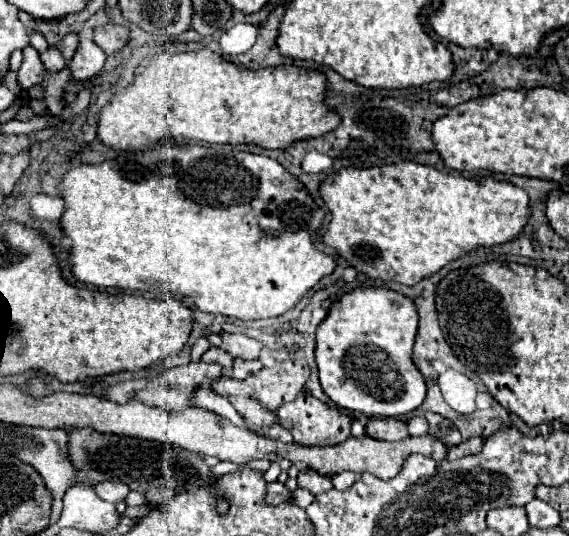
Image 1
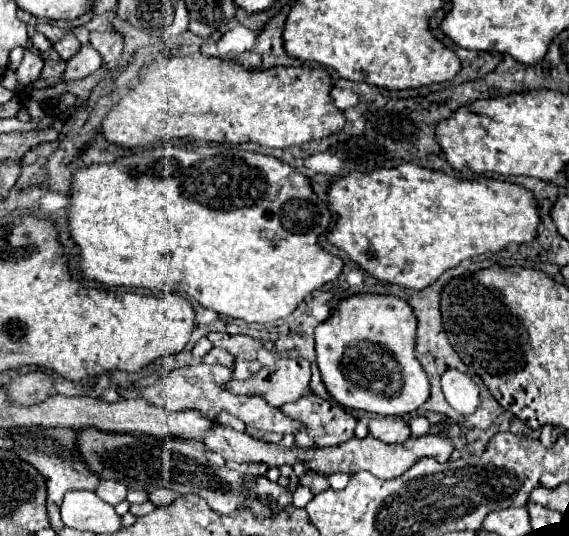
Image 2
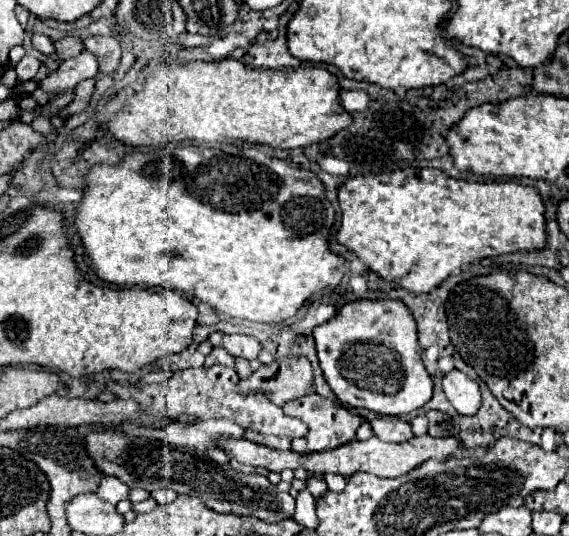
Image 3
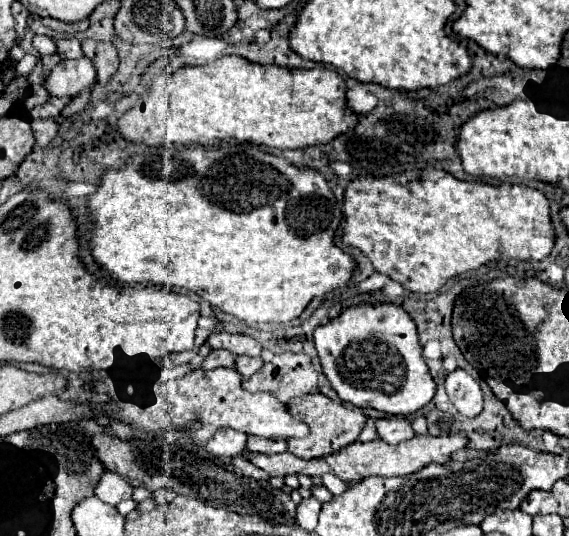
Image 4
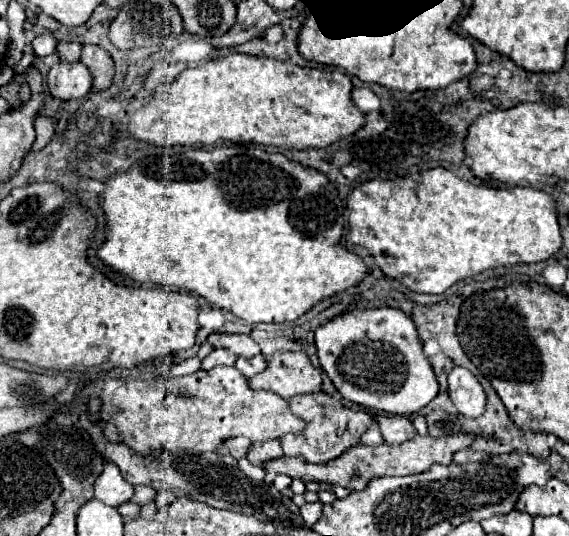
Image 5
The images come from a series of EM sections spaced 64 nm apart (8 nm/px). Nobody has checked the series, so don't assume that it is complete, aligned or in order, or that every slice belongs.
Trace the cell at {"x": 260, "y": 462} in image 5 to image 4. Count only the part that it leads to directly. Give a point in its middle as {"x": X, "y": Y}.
{"x": 257, "y": 446}

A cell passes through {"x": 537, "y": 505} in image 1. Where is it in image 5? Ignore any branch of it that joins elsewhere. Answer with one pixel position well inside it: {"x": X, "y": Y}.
{"x": 553, "y": 531}

